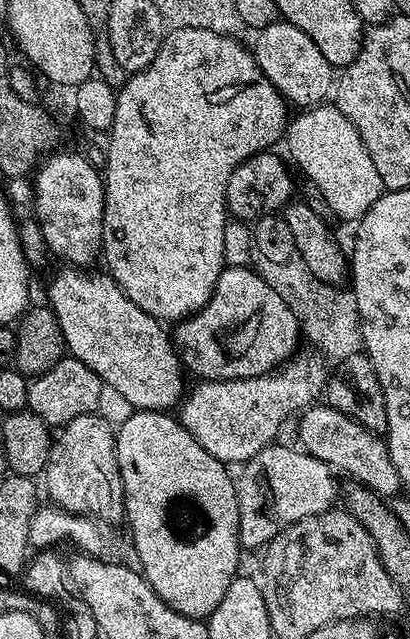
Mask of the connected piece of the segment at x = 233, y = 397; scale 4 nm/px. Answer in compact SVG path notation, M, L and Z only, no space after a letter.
M297 352L266 375L250 379L197 380L197 385L185 392L178 406L180 425L186 427L214 459L225 463L251 460L277 440L280 427L292 412L303 411L321 400L330 376L330 365L319 352L311 352Z

